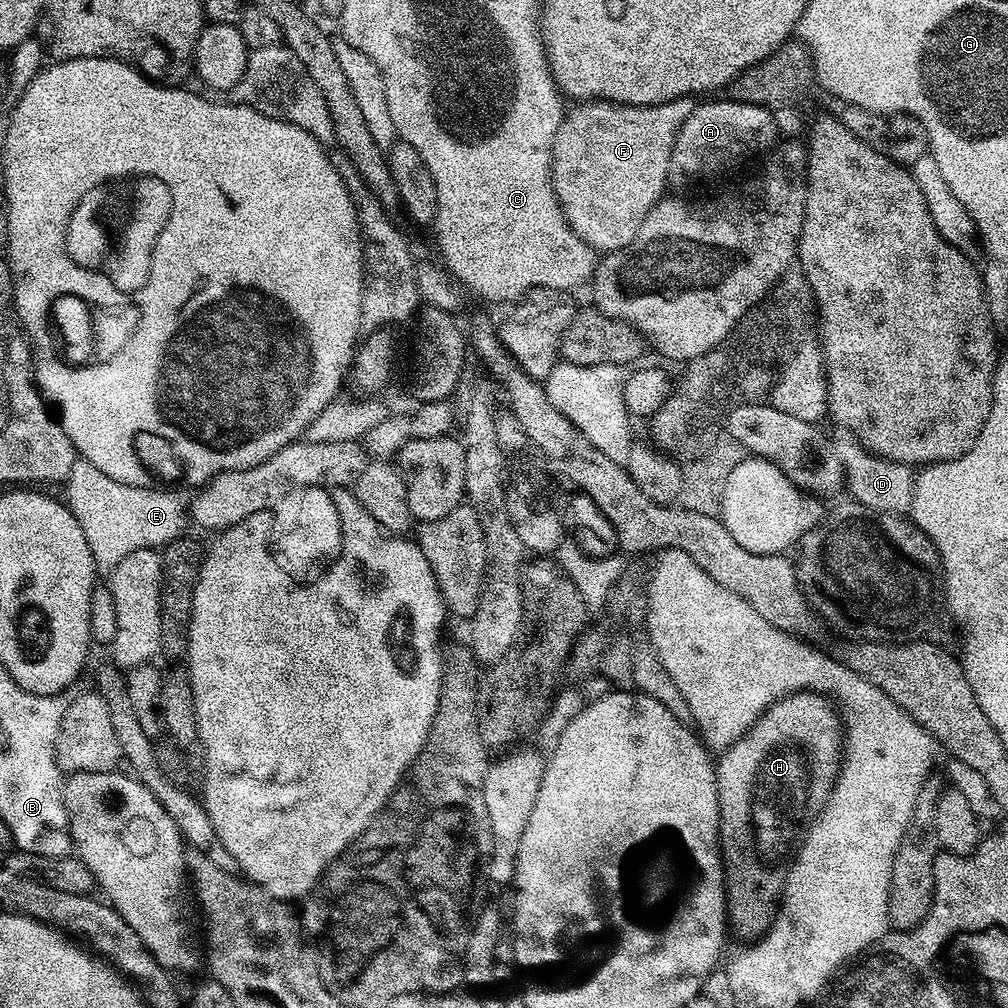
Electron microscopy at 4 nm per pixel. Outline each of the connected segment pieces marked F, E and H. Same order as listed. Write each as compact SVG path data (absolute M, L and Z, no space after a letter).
M683 96L677 100L662 102L661 104L647 104L646 106L615 104L613 100L586 100L577 103L575 105L576 109L573 112L571 109L565 115L564 121L558 126L558 134L554 134L554 146L552 147L552 189L558 198L560 209L566 218L566 222L574 230L574 234L578 234L578 238L582 238L582 242L586 242L600 254L622 250L622 246L630 246L630 242L634 242L634 234L638 234L646 214L650 214L653 206L665 195L664 183L670 180L672 151L674 150L674 142L678 138L678 130L682 130L682 122L686 122L686 118L690 118L690 114L694 114L696 105L697 101L690 96Z
M79 458L74 466L70 466L70 474L63 481L62 488L63 499L74 518L78 518L82 534L86 534L86 546L90 546L97 573L109 574L118 562L122 562L122 558L126 558L126 554L134 554L134 550L160 550L171 540L181 539L185 535L186 500L176 493L179 491L165 490L160 486L126 486L110 478L110 474L102 474L94 462Z
M791 692L789 696L783 696L778 702L774 702L757 718L754 726L746 730L738 738L738 742L731 744L728 749L719 753L715 761L716 785L718 786L718 806L720 807L720 856L724 859L724 894L726 897L726 920L732 928L741 936L741 941L755 942L761 936L767 936L768 927L776 920L776 914L780 907L780 897L784 895L784 884L788 881L788 869L800 852L804 844L804 833L811 826L816 815L824 808L836 776L840 773L840 761L844 754L844 725L841 721L839 711L827 695L819 692Z

